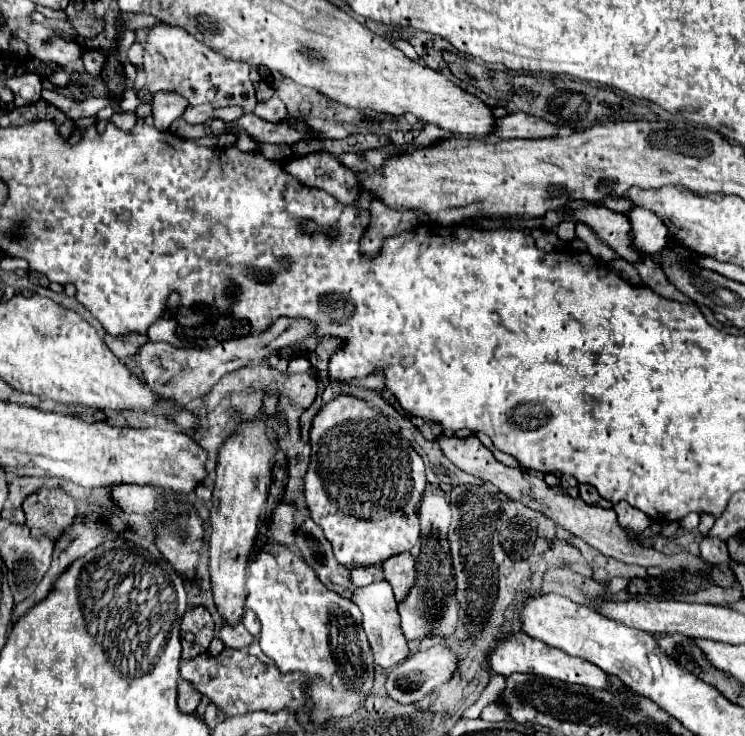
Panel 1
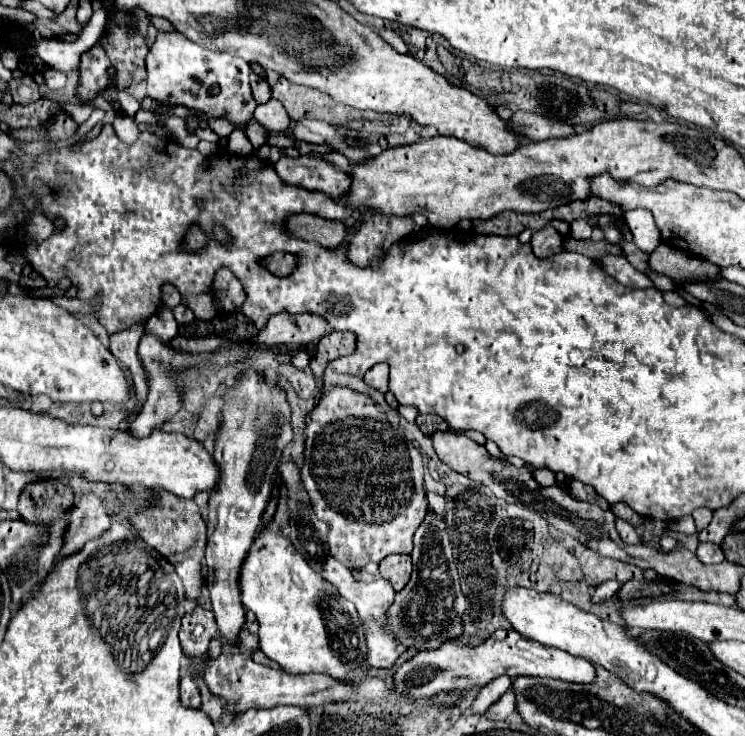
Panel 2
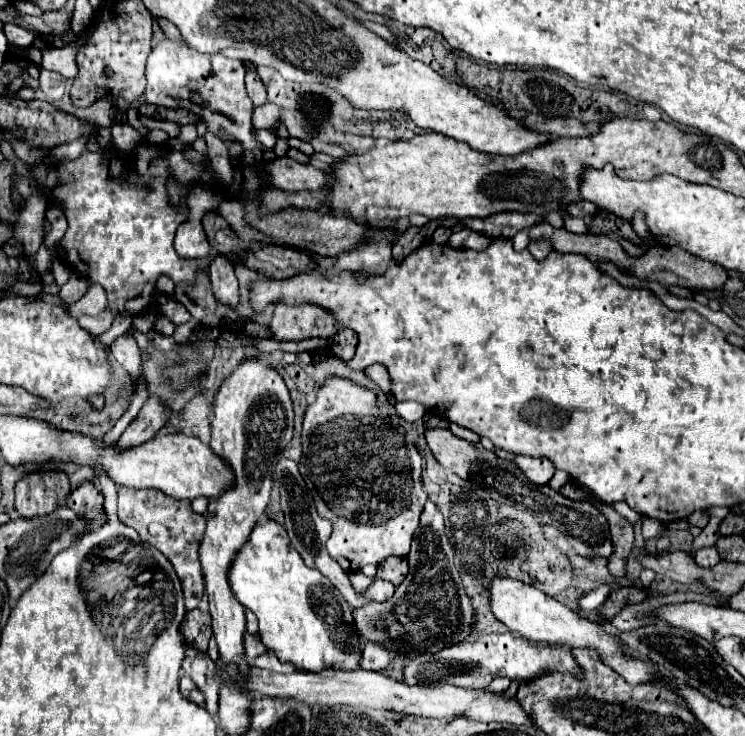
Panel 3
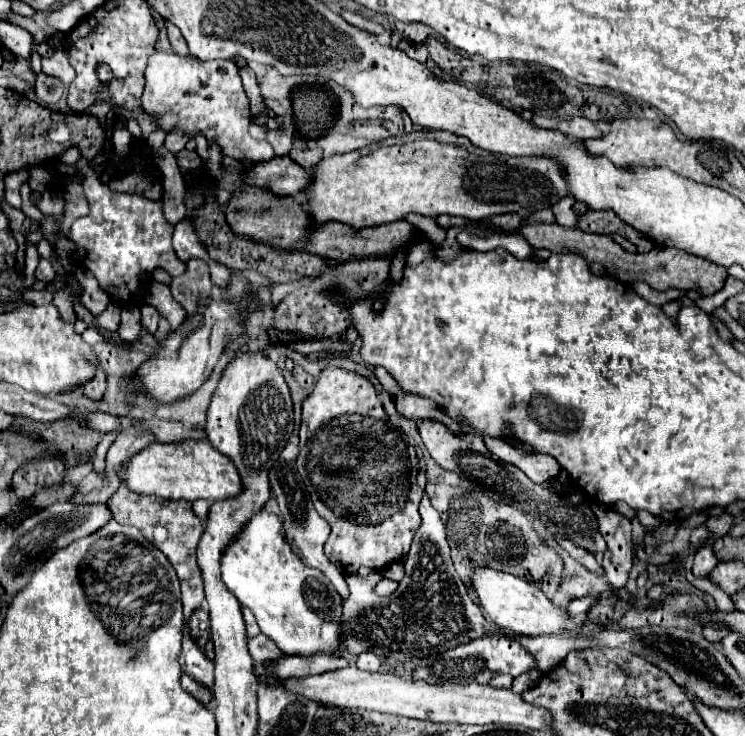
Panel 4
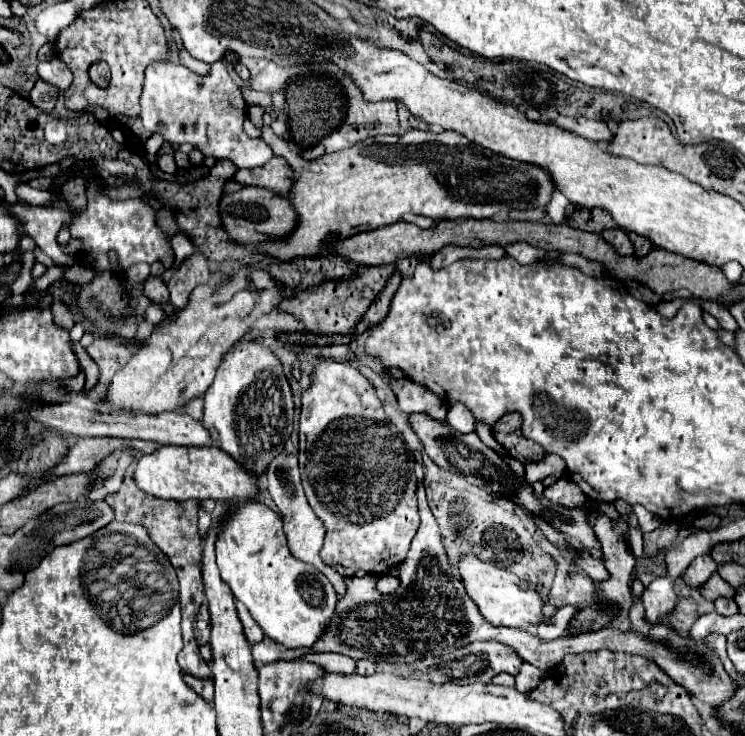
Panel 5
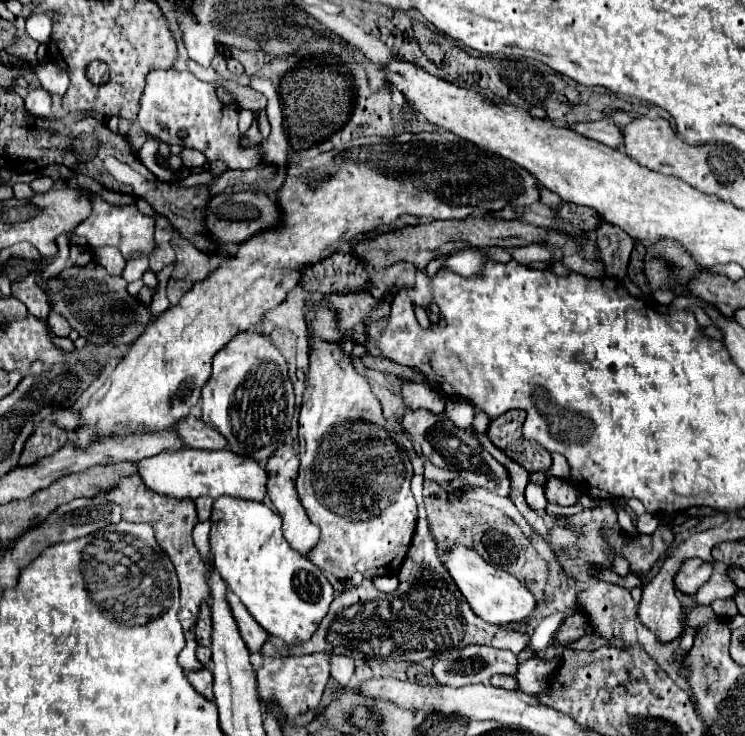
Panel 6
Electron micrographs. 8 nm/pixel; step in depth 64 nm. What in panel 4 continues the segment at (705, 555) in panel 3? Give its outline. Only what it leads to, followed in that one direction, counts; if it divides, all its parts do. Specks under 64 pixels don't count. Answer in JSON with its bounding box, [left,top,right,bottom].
[692,548,718,578]

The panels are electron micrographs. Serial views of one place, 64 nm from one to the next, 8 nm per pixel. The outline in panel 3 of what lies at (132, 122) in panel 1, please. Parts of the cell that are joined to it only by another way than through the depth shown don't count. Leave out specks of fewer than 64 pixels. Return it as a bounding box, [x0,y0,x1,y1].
[112,124,140,154]

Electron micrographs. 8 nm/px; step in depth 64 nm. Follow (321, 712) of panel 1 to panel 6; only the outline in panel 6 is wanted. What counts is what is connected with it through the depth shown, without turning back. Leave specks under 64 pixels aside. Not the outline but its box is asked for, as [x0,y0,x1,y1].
[210,496,334,642]

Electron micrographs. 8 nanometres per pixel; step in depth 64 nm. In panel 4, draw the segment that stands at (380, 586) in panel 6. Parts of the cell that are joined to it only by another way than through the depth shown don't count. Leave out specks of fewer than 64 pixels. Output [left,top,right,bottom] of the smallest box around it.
[376,578,398,596]

